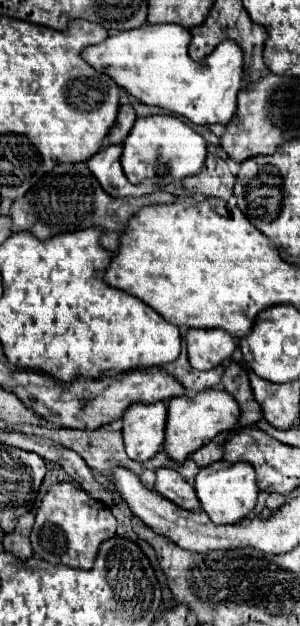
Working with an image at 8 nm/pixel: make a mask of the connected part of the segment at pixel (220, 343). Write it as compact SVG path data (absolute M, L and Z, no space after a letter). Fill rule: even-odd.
M188 329L188 359L198 371L208 371L232 357L236 341L222 329Z

